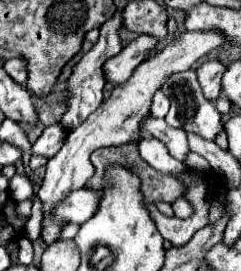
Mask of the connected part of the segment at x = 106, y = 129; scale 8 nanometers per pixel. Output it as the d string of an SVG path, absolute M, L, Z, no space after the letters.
M191 31L181 33L171 43L167 43L163 49L159 49L159 53L155 53L151 59L143 61L125 83L115 87L115 91L105 99L105 103L95 113L91 113L91 117L87 121L83 121L79 127L75 127L73 131L67 133L61 151L55 157L49 159L43 185L37 191L37 197L43 203L41 239L47 245L53 245L59 239L61 229L65 227L65 221L51 219L53 209L71 191L77 191L77 189L85 187L85 183L95 173L95 169L93 169L93 165L89 161L91 153L95 149L101 149L101 147L117 147L117 145L123 145L123 143L139 141L141 139L139 123L141 123L141 119L145 115L149 115L149 107L151 107L151 99L153 99L155 91L159 91L163 87L163 83L173 73L181 73L181 71L191 69L195 61L199 61L203 55L207 55L209 51L213 51L219 45L223 45L223 37L219 37L219 33L191 33Z

